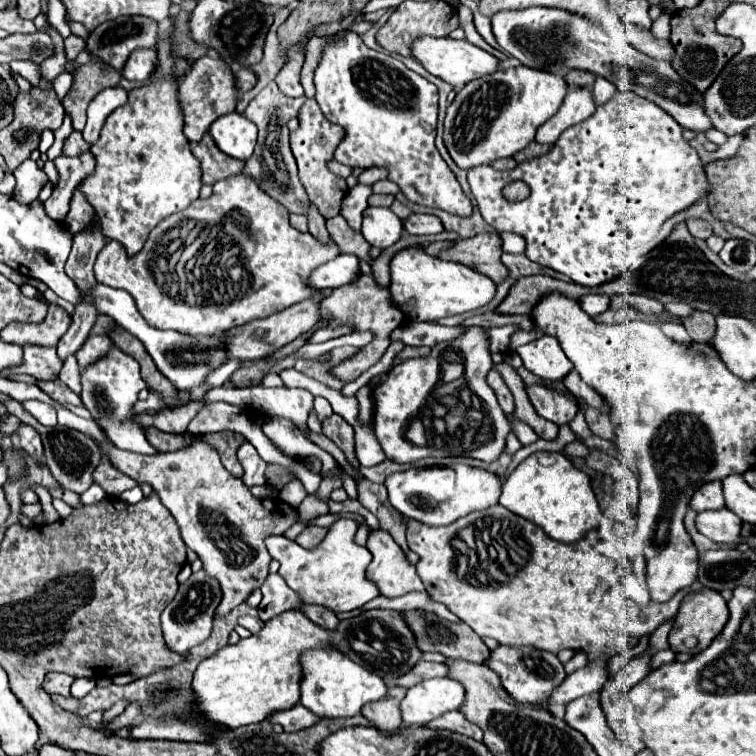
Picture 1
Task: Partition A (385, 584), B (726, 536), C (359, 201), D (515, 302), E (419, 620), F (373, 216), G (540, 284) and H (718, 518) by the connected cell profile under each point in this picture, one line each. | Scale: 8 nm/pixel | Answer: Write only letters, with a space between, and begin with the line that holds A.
A
B H
C
D G
E
F

